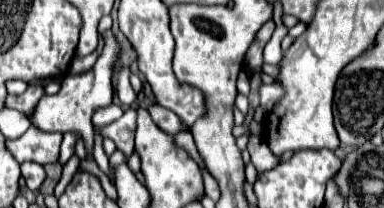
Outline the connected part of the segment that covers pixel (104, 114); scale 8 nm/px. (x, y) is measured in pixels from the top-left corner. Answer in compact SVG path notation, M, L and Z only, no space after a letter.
M111 103L111 105L107 105L107 107L103 107L103 109L97 109L97 111L93 113L93 125L95 125L97 131L99 131L101 127L105 127L105 125L113 123L115 119L119 119L121 115L123 115L123 109L121 109L117 103Z

